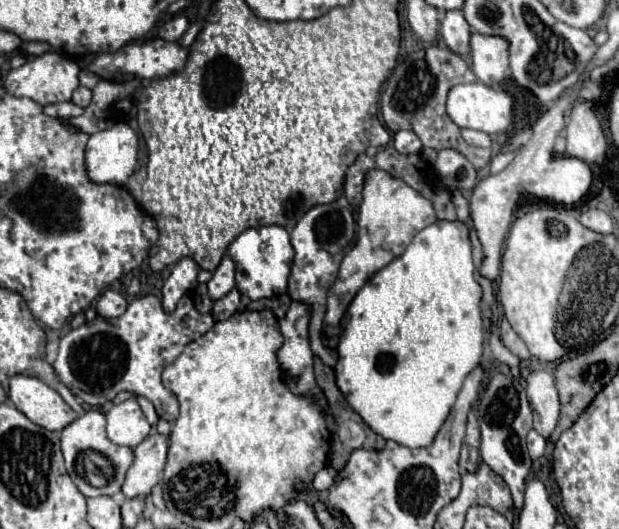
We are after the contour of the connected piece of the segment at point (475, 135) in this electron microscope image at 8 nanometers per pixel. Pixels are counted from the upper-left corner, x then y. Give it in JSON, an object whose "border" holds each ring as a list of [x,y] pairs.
{"border":[[[461,129],[461,135],[463,139],[469,143],[469,145],[475,145],[475,147],[491,147],[491,137],[483,131],[473,131],[473,129]]]}

